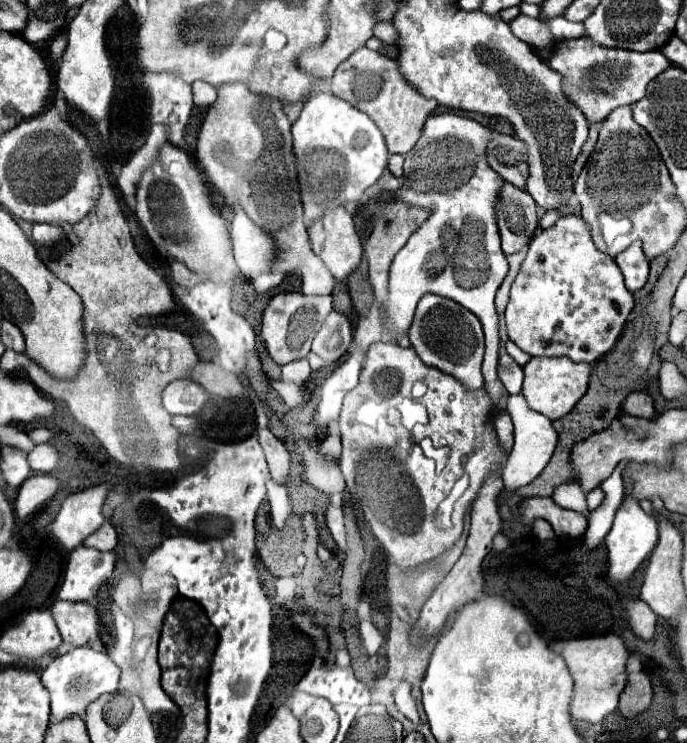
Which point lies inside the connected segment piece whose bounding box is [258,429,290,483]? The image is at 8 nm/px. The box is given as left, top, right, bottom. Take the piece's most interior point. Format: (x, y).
(277, 455)

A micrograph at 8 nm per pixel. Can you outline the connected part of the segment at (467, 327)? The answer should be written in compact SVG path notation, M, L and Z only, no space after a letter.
M424 295L418 303L408 337L414 351L426 365L432 365L456 377L460 383L464 383L464 387L472 391L482 389L484 377L480 367L484 357L484 333L482 333L482 323L474 313L454 303L452 299L440 295Z

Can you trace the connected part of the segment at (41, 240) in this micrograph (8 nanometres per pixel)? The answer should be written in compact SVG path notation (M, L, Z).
M36 223L34 229L32 229L32 239L40 247L54 245L60 239L60 227L50 225L50 223Z

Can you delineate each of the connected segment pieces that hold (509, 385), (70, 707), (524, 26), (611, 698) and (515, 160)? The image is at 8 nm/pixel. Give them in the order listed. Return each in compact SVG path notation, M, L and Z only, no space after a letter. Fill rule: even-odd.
M500 355L500 361L498 361L498 377L502 379L504 387L508 389L510 395L516 395L520 393L522 389L522 379L524 379L524 371L522 367L510 357L510 355Z
M74 647L68 653L56 657L42 671L42 683L50 691L52 703L50 723L56 723L70 715L84 715L84 709L90 701L98 699L104 693L118 691L118 679L120 679L118 665L106 653L96 651L92 647Z
M518 15L510 23L510 27L512 27L516 37L520 37L524 43L528 43L532 47L548 47L548 43L552 41L548 25L544 21L540 21L540 19Z
M600 635L600 637L580 637L554 641L552 649L558 651L566 665L570 667L574 679L574 697L570 701L570 715L576 721L600 723L606 715L618 709L618 697L626 687L626 661L628 649L618 635Z
M494 133L488 147L488 163L490 167L508 183L524 189L528 179L528 155L526 145L520 139Z

